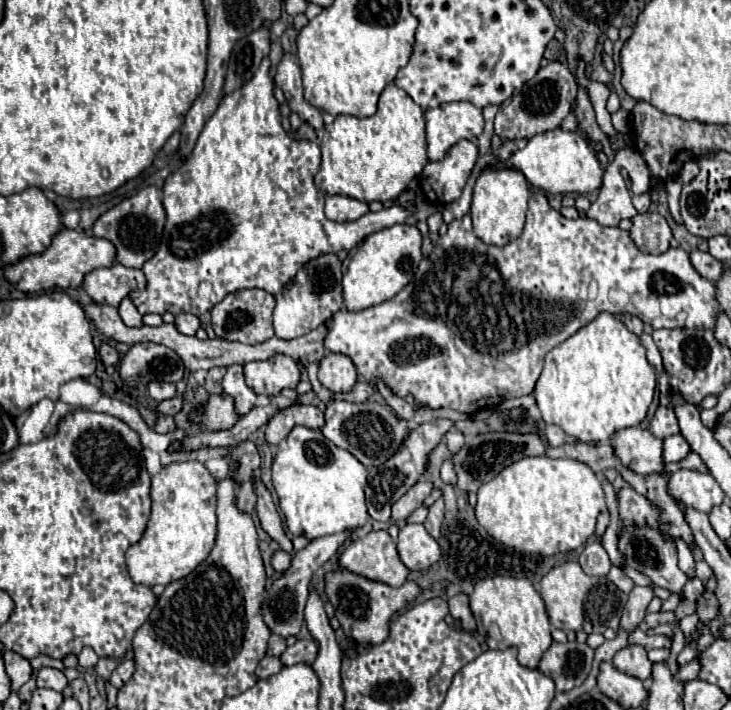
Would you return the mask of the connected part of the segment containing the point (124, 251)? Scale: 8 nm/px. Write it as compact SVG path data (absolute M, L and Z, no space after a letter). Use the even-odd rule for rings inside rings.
M155 186L143 188L139 194L123 200L115 208L107 210L93 226L97 238L107 238L117 248L117 262L129 268L141 268L145 260L157 254L157 244L161 242L161 232L165 226L165 208L161 204L161 192Z

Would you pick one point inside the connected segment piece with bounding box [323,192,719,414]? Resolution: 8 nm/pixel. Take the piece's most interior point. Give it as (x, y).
(471, 330)

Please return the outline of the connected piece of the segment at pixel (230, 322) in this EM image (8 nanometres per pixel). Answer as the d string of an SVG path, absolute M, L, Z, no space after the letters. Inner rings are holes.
M253 288L253 290L241 290L225 296L213 310L213 330L219 338L225 340L235 340L243 344L259 344L267 338L273 336L273 308L275 308L275 298L273 294Z

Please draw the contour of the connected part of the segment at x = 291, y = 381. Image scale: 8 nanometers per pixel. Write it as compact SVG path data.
M277 354L263 362L249 362L243 368L245 382L255 394L277 396L283 388L295 388L301 380L297 362L285 354Z

